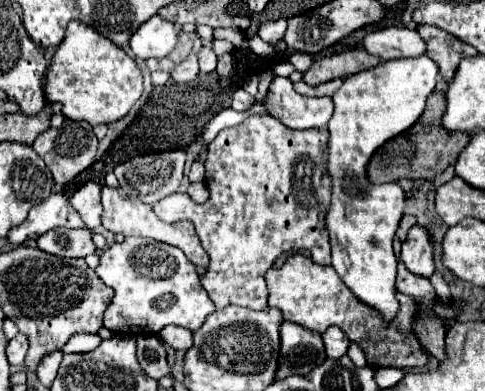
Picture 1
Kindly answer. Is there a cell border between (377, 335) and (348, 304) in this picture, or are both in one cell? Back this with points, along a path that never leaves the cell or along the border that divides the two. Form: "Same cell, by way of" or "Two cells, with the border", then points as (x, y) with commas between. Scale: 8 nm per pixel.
Same cell, by way of (366, 316)

